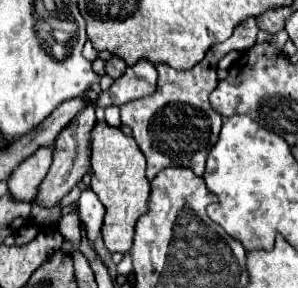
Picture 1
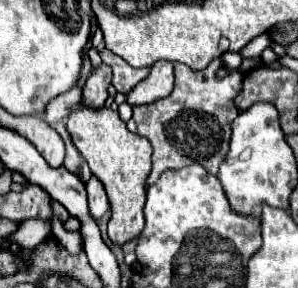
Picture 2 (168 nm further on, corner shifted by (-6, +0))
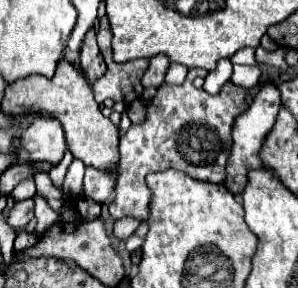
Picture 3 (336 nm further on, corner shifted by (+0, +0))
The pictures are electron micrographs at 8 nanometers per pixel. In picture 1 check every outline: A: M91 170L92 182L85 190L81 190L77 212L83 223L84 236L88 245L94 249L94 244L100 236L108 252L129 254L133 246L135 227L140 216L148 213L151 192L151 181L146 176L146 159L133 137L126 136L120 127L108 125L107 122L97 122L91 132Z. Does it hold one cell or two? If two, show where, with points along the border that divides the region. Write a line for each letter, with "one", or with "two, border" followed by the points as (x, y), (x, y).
A: two, border (88, 187), (97, 196), (104, 208), (101, 235)

